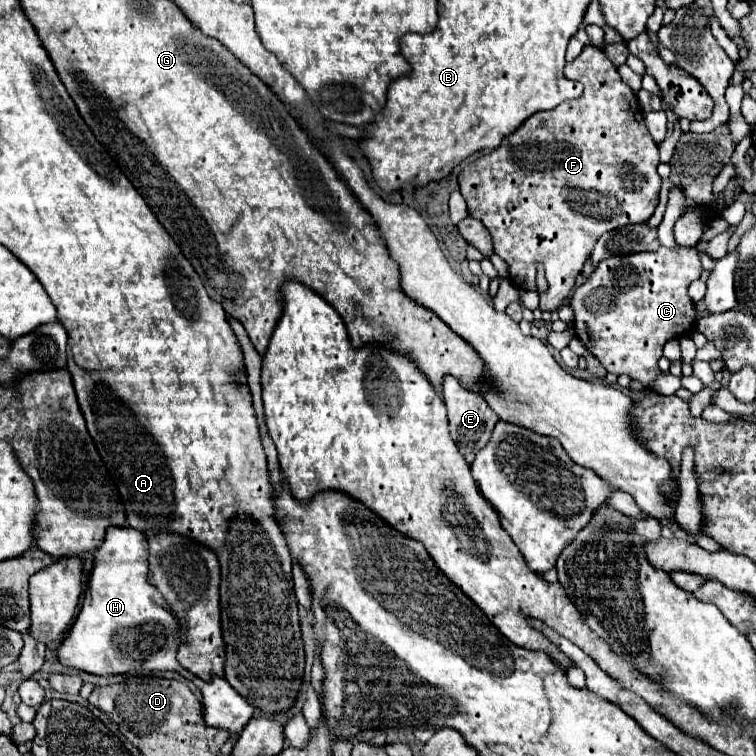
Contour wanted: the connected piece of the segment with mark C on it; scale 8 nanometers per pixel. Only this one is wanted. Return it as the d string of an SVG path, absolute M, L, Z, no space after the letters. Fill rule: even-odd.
M660 246L654 252L640 252L628 256L612 256L596 266L592 276L574 290L570 306L574 310L574 332L576 338L604 364L604 368L616 376L628 374L632 380L640 382L646 390L662 374L658 370L658 360L662 358L662 348L668 340L680 338L696 324L694 302L688 296L688 284L698 280L702 274L702 264L698 260L696 248L670 250Z

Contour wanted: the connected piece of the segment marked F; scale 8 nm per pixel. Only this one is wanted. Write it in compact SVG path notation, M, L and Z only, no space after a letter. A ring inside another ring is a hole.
M584 46L584 50L580 52L580 56L572 62L566 64L564 68L564 76L566 78L576 78L578 82L584 84L584 92L576 98L576 100L568 100L562 102L560 106L556 106L554 110L546 110L546 112L536 112L534 116L530 116L514 134L510 134L508 138L502 140L502 146L496 148L494 152L490 152L488 156L480 158L476 164L470 164L462 170L458 184L460 184L460 192L464 196L464 200L468 202L468 212L472 218L480 220L488 232L492 234L494 240L494 250L496 254L508 262L510 266L510 282L518 288L518 290L538 290L536 286L536 274L538 274L538 266L546 268L546 282L548 282L548 290L540 292L540 310L558 310L562 306L562 302L570 296L570 292L574 290L576 278L582 272L584 262L590 258L590 252L596 244L596 240L610 232L612 228L620 228L620 226L628 226L628 224L644 224L650 220L650 216L654 214L656 206L658 206L658 194L660 194L660 184L662 178L656 172L656 166L660 164L660 156L658 156L658 146L652 140L646 124L644 124L644 110L636 98L636 94L630 90L628 84L622 82L618 70L614 68L614 64L606 58L604 50L600 50L598 46Z

